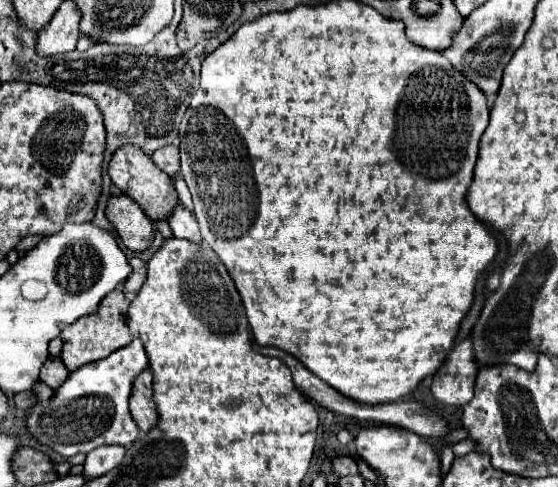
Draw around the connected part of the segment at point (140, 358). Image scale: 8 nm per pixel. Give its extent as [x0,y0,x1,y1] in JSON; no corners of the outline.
[27,340,147,458]

